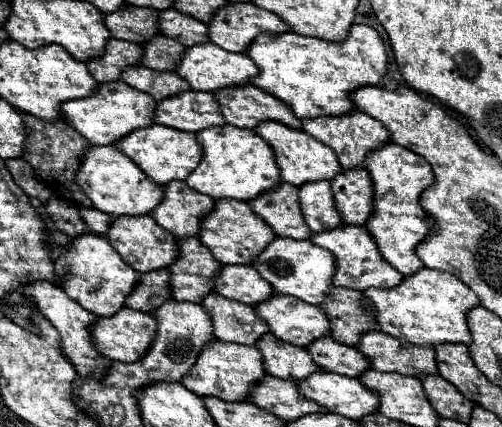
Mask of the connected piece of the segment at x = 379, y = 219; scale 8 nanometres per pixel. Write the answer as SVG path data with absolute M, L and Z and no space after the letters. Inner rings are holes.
M386 143L366 155L364 169L368 171L374 189L372 213L366 219L364 227L376 241L378 251L384 255L384 259L402 275L412 275L420 267L424 267L416 257L414 249L428 235L426 231L430 231L430 217L418 205L418 199L422 189L430 187L434 181L430 173L432 167L426 163L424 157L412 153L410 149L404 149L394 143Z

